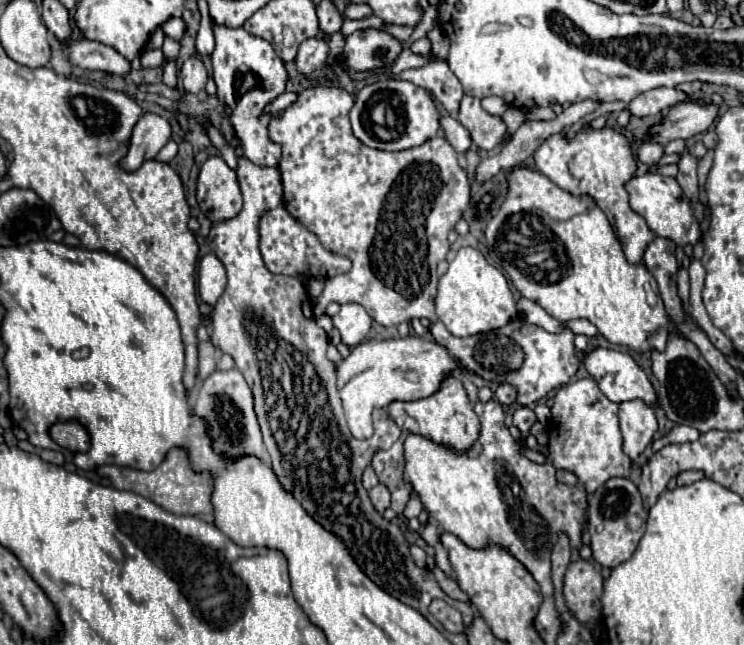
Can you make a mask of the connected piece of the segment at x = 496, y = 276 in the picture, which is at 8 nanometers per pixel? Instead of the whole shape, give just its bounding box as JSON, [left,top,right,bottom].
[435,248,517,336]

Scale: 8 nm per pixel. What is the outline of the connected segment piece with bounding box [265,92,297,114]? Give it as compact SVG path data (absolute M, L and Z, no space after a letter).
M283 92L281 96L277 96L273 102L269 102L269 106L265 106L265 114L279 114L283 112L289 104L293 104L297 98L297 94L289 94L289 92Z

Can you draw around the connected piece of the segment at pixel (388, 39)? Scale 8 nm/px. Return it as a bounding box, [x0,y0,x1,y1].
[343,30,401,70]

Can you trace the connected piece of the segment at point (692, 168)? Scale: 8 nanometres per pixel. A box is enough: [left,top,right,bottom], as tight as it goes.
[677,152,697,202]

